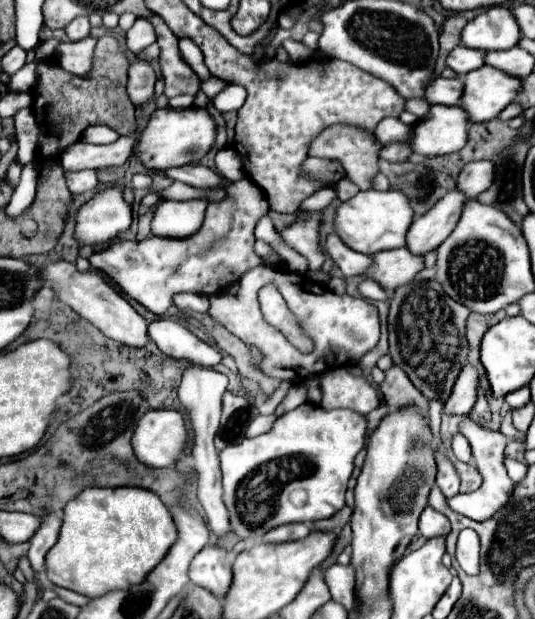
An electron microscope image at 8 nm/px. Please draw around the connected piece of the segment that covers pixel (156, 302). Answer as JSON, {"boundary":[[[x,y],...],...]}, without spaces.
{"boundary":[[[246,178],[230,182],[224,190],[226,196],[222,200],[208,204],[204,224],[196,234],[178,240],[152,234],[140,242],[120,240],[106,250],[94,252],[88,258],[92,268],[108,274],[128,296],[158,316],[172,306],[174,294],[194,292],[210,296],[226,292],[244,272],[264,264],[254,254],[254,226],[268,212],[268,202],[262,190]]]}

